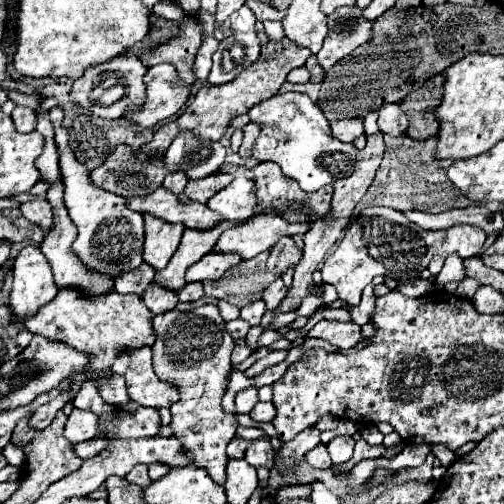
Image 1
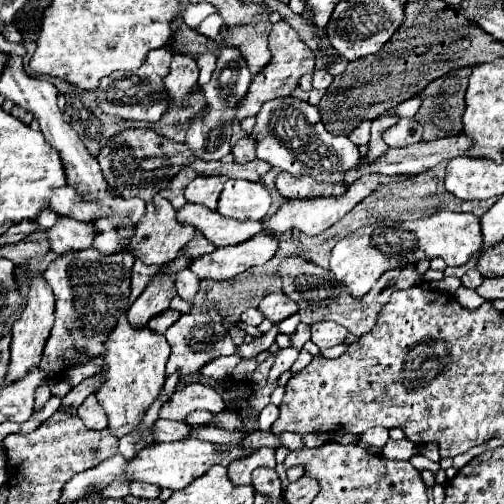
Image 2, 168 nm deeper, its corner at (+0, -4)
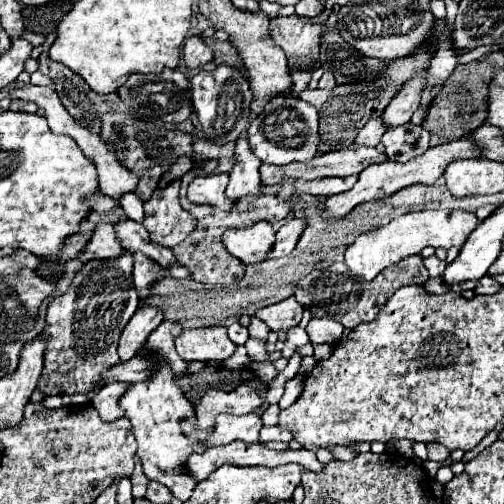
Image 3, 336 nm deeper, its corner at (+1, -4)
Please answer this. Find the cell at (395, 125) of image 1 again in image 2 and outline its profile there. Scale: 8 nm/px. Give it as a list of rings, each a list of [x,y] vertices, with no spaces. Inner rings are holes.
[[[401,118],[383,132],[383,140],[391,148],[405,148],[423,140],[423,126],[415,118]]]

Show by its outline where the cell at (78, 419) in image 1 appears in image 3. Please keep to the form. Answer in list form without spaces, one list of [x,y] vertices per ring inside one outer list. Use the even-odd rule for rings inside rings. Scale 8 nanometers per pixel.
[[[114,382],[110,386],[102,386],[96,396],[90,400],[90,406],[100,414],[100,418],[104,422],[112,422],[122,414],[120,406],[118,406],[118,398],[122,396],[122,390],[126,390],[126,382]]]

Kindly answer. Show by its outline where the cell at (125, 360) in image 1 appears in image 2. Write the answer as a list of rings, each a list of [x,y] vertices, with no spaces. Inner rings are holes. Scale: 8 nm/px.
[[[189,384],[183,390],[177,390],[169,402],[161,406],[159,418],[185,420],[195,410],[209,410],[211,414],[217,414],[225,410],[225,402],[215,388],[205,384]]]

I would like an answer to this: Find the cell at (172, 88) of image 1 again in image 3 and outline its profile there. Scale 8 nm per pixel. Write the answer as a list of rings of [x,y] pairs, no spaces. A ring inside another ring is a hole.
[[[192,36],[182,48],[182,60],[186,70],[196,70],[212,60],[212,50],[198,36]]]

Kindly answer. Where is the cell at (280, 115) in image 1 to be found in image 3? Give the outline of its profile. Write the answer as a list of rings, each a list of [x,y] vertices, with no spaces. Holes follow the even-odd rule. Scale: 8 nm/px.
[[[276,96],[270,100],[262,114],[254,118],[254,122],[248,126],[248,142],[250,150],[268,164],[290,164],[290,162],[302,162],[310,164],[318,156],[318,112],[312,104],[300,100],[300,98],[286,98]]]

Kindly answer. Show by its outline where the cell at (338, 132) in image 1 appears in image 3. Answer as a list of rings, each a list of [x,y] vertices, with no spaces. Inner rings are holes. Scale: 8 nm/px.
[[[370,120],[362,130],[360,134],[356,136],[356,144],[362,144],[362,146],[376,146],[384,134],[386,126],[382,126],[382,120]]]

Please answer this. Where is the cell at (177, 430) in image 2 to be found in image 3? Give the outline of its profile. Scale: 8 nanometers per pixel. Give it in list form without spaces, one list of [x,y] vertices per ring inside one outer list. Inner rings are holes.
[[[250,412],[244,416],[234,414],[218,414],[214,428],[208,432],[206,440],[198,440],[204,448],[230,444],[232,440],[242,442],[258,442],[258,432],[262,428],[262,420],[258,414]]]

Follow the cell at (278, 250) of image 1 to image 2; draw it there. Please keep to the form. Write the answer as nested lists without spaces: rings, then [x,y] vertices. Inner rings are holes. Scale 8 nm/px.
[[[285,258],[279,266],[279,274],[283,278],[283,292],[297,304],[309,306],[311,314],[299,314],[303,324],[311,326],[321,320],[335,320],[337,324],[345,326],[355,336],[363,336],[375,326],[381,308],[389,302],[389,296],[395,290],[413,288],[413,286],[421,284],[421,280],[423,280],[423,274],[417,272],[417,266],[403,266],[399,270],[387,270],[363,298],[353,298],[343,286],[339,286],[339,282],[335,282],[335,276],[327,268],[321,268],[313,262],[301,260],[301,258]],[[315,306],[319,306],[319,308],[315,310]]]

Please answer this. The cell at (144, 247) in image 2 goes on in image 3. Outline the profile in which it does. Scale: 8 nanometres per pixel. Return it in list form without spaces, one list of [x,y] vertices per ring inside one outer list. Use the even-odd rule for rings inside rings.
[[[172,182],[166,188],[156,188],[152,198],[148,202],[144,202],[146,216],[142,220],[142,226],[150,232],[150,240],[154,244],[160,244],[166,248],[174,248],[178,242],[186,240],[188,234],[196,228],[196,218],[192,218],[178,202],[178,188],[180,188],[180,182]]]

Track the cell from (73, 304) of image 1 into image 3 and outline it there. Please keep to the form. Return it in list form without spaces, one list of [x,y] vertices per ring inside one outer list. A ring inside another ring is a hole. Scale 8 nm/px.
[[[144,344],[138,354],[138,358],[150,358],[154,362],[154,370],[150,374],[150,380],[144,382],[136,382],[130,384],[128,390],[120,396],[120,408],[124,410],[124,416],[132,422],[134,428],[134,436],[136,436],[136,456],[142,462],[142,470],[146,474],[148,480],[156,480],[164,486],[170,488],[170,492],[178,498],[178,500],[186,500],[196,482],[194,478],[186,478],[184,474],[178,474],[178,466],[182,466],[182,460],[188,458],[188,454],[192,452],[202,452],[204,448],[198,446],[196,442],[192,442],[190,438],[186,438],[178,426],[178,422],[182,418],[190,418],[194,416],[194,408],[192,404],[184,398],[184,394],[180,392],[180,388],[174,384],[174,372],[170,368],[168,362],[160,362],[158,354],[152,354],[148,344]]]

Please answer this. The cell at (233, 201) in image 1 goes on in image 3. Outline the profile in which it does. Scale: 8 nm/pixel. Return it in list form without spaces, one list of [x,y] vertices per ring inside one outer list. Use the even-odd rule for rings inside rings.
[[[238,138],[236,146],[238,146],[238,162],[230,172],[230,184],[226,188],[226,196],[234,202],[234,206],[248,196],[258,198],[262,194],[258,174],[258,166],[262,162],[258,162],[258,158],[254,158],[254,154],[250,152],[246,138]]]

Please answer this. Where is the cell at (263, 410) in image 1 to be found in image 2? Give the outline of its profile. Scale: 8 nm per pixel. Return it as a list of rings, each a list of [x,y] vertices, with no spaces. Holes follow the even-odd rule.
[[[267,404],[259,414],[259,428],[271,430],[271,424],[277,420],[277,416],[279,416],[279,408],[273,406],[273,404]]]

